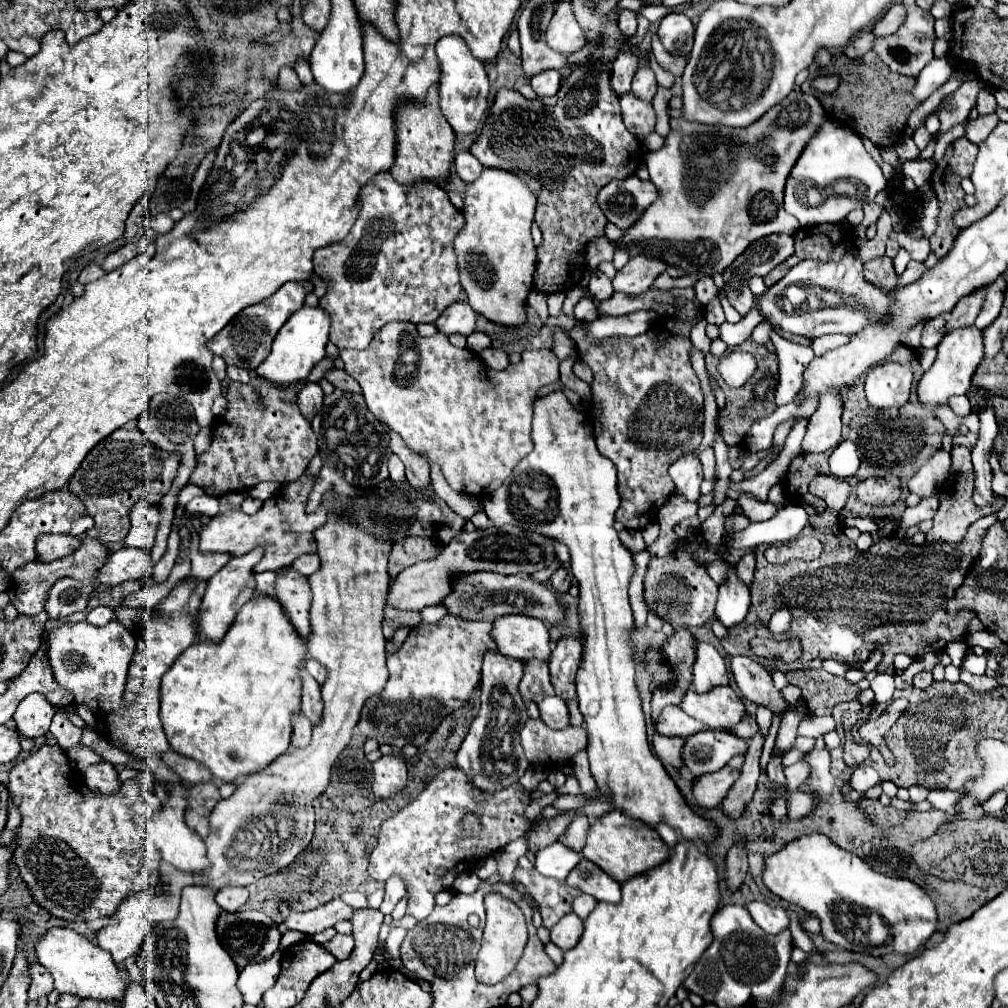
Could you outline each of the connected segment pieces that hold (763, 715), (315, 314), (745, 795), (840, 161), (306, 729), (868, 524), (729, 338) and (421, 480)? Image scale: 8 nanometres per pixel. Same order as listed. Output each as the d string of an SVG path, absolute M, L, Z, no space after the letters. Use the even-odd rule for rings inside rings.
M759 706L759 710L757 710L757 724L759 724L759 730L765 734L765 738L767 738L769 728L771 728L771 718L773 718L771 712L767 708Z
M303 306L279 330L277 338L273 340L271 354L265 358L265 362L261 366L257 366L255 374L259 378L275 384L277 388L297 386L299 382L303 382L309 376L313 366L325 356L325 346L329 340L329 326L331 326L331 322L329 322L329 314L325 310L321 310L319 306L317 308Z
M757 734L755 738L749 740L749 750L745 754L745 764L741 768L739 780L733 784L727 798L721 802L721 808L729 818L739 818L743 814L747 802L751 800L753 792L755 792L755 786L759 780L761 748L763 748L763 736Z
M825 120L821 124L821 130L817 130L817 134L813 134L813 138L809 138L809 142L805 144L805 150L801 152L801 158L797 158L793 170L789 172L789 180L785 184L785 198L783 198L783 206L785 212L793 214L801 226L815 226L815 224L825 224L825 222L841 222L845 220L845 216L855 210L855 208L863 208L867 202L873 202L875 194L887 188L887 178L883 176L879 164L867 154L859 134L855 134L853 130L841 126L835 120ZM815 188L821 196L823 202L821 206L809 206L807 204L807 190Z
M299 712L293 720L293 736L291 736L291 746L293 748L305 748L311 742L311 722Z
M839 518L839 526L845 528L845 526L857 526L861 532L875 532L877 526L873 520L867 520L867 518Z
M753 308L741 322L737 322L737 324L729 324L729 322L723 322L723 326L719 328L719 338L729 346L729 348L733 348L733 346L739 346L739 344L743 344L749 336L751 336L751 332L753 332L753 328L757 326L757 324L761 324L765 318L761 318L761 314L757 314L757 308Z
M383 426L383 428L385 428L385 432L387 432L389 438L391 438L391 450L393 450L393 452L403 460L403 464L405 464L405 476L407 476L407 480L411 482L411 486L415 486L415 488L431 488L429 466L427 466L425 458L413 454L413 450L409 450L409 448L405 446L403 438L401 438L397 432L389 430L387 426Z

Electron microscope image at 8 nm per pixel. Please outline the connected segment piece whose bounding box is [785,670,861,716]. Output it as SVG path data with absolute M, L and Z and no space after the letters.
M795 670L785 674L789 684L801 688L803 702L809 716L825 716L831 714L835 704L843 700L857 700L861 688L847 678L833 676L825 670Z

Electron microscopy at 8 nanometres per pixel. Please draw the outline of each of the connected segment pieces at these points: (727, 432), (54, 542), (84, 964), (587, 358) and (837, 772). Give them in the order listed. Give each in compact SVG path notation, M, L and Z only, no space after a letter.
M707 354L705 360L707 360L709 374L717 380L717 384L723 388L723 392L727 396L725 408L719 412L719 418L717 418L717 430L719 430L721 438L725 440L727 448L731 448L731 446L745 448L745 438L747 438L753 422L775 412L775 398L773 398L775 386L773 386L773 390L769 390L769 394L765 394L765 402L761 402L761 406L753 406L753 386L757 384L757 380L751 380L749 384L745 384L743 388L737 388L737 390L729 388L723 382L723 378L717 374L719 358L713 354Z
M43 534L37 540L37 556L41 562L53 562L57 558L63 558L67 554L71 554L75 548L79 548L83 536L73 538L73 536L65 536L65 534Z
M51 928L39 946L37 946L39 964L51 970L55 978L55 990L73 994L79 998L93 998L93 1000L121 1000L125 996L127 986L131 984L131 976L125 968L117 966L109 952L101 950L93 940L77 934L69 928Z
M665 318L657 326L661 328L651 328L647 334L641 334L637 338L607 338L605 342L601 342L601 346L593 346L593 342L585 338L585 324L575 324L575 328L569 332L577 346L581 362L585 362L595 376L591 384L593 434L599 452L609 458L617 468L621 506L615 514L615 520L629 530L641 530L657 518L659 508L673 494L673 480L667 474L669 466L677 462L677 458L693 452L703 438L703 392L699 386L699 378L695 376L689 362L691 324L677 322L675 318L669 318L667 322Z
M839 746L839 748L835 748L831 752L831 770L833 770L835 778L841 778L841 780L847 782L851 778L851 774L853 774L853 768L843 762L841 754L843 754L843 746Z

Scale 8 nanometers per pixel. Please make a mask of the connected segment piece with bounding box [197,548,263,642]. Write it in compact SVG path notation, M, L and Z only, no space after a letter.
M255 548L245 556L235 556L229 560L227 566L223 566L211 580L209 586L205 590L203 602L201 602L201 612L199 612L199 640L213 640L219 642L225 632L229 630L229 626L233 624L237 612L241 610L241 606L245 602L249 602L255 596L255 564L261 560L263 550Z

